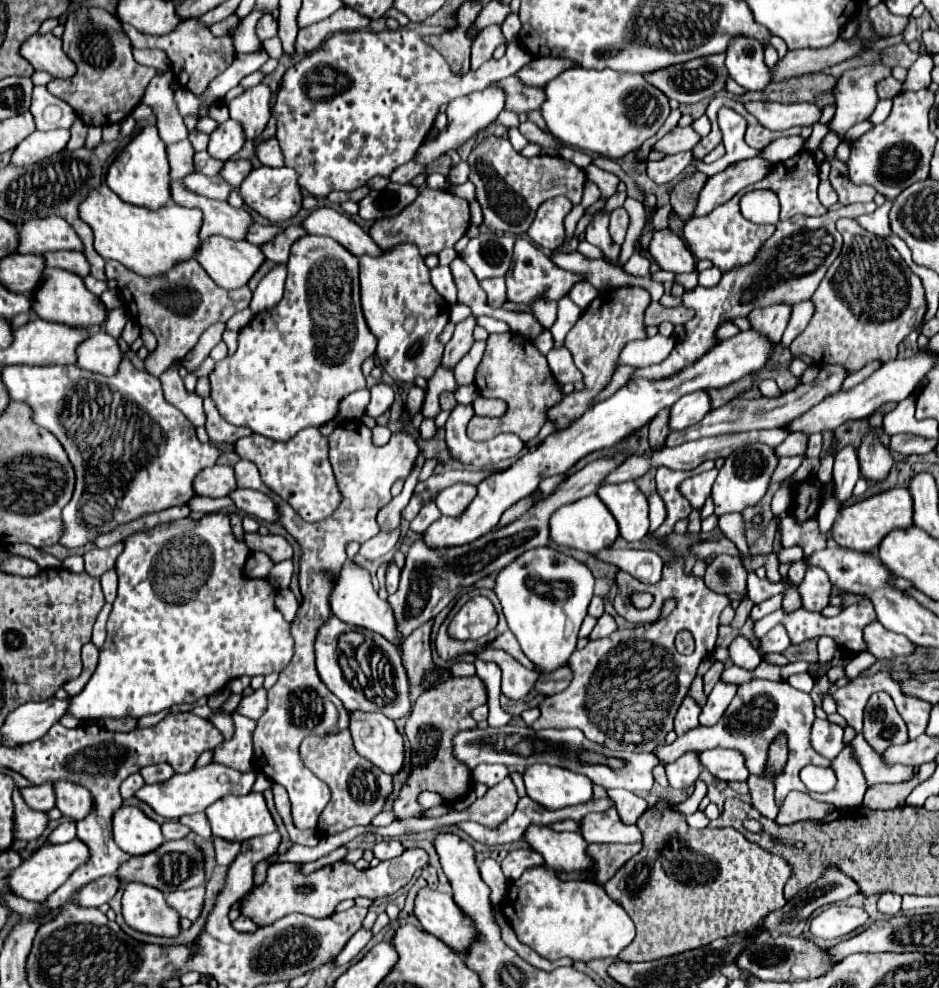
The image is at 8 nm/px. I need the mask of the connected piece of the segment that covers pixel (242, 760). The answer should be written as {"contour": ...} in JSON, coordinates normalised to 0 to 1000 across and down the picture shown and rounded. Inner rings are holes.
{"contour":[[[245,723],[247,731],[251,733],[251,743],[247,745],[247,749],[230,755],[230,763],[226,767],[226,771],[245,775],[253,781],[266,781],[268,779],[269,770],[269,753],[268,739],[273,737],[273,731],[266,727],[260,727],[256,723]]]}

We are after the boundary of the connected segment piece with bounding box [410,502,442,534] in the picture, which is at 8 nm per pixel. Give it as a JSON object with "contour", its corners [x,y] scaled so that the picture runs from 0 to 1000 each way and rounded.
{"contour":[[[458,508],[458,510],[454,510],[454,512],[445,518],[445,522],[437,528],[437,536],[443,538],[443,540],[452,540],[452,536],[454,536],[460,528],[464,528],[469,522],[471,522],[469,516],[462,512],[462,508]]]}

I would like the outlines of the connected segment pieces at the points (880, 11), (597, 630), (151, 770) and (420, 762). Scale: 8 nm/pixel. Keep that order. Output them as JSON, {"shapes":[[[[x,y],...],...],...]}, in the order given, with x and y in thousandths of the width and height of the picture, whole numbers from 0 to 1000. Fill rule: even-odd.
{"shapes":[[[[937,2],[935,6],[927,8],[927,22],[931,24],[931,28],[941,34],[941,36],[954,36],[961,34],[967,26],[967,16],[952,16],[946,12],[946,8],[941,6],[941,2]]],[[[643,621],[643,623],[641,623],[637,630],[635,630],[633,638],[628,640],[628,648],[643,646],[643,644],[650,644],[654,638],[656,638],[656,630],[654,630],[654,626],[652,626],[650,621]]],[[[166,773],[166,775],[151,777],[149,783],[151,783],[151,787],[153,787],[155,794],[168,794],[168,791],[175,791],[175,789],[183,787],[185,779],[179,773]]],[[[479,686],[475,692],[454,698],[445,711],[441,713],[439,723],[432,729],[430,745],[437,751],[437,783],[428,794],[422,810],[420,824],[424,828],[449,828],[452,818],[445,814],[447,802],[464,802],[471,806],[473,814],[483,820],[483,814],[501,802],[501,777],[494,771],[488,771],[481,763],[481,747],[492,739],[505,739],[509,733],[501,727],[501,719],[518,713],[518,696],[515,692],[503,686]]]]}

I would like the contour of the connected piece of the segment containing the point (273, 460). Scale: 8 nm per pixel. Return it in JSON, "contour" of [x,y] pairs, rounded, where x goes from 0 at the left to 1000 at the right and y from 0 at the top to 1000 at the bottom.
{"contour":[[[341,433],[319,435],[305,447],[268,439],[264,443],[253,443],[253,447],[249,447],[249,457],[258,466],[271,468],[283,492],[302,504],[326,528],[345,526],[364,508],[364,500],[356,488],[354,472],[349,468],[349,445],[341,439]]]}

